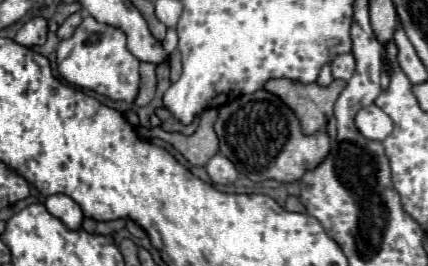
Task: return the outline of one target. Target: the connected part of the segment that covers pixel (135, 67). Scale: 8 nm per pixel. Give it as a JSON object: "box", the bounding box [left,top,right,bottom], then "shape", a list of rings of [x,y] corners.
{"box":[57,16,139,102],"shape":[[[85,16],[71,38],[59,42],[57,70],[69,82],[85,90],[93,90],[109,100],[133,102],[139,90],[139,60],[125,46],[125,32],[99,24],[95,18]]]}

